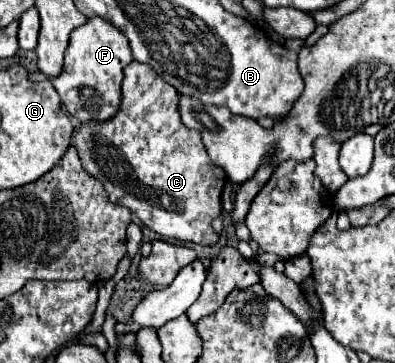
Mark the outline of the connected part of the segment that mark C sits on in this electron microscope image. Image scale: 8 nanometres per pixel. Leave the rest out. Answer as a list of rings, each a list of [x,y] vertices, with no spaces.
[[[129,63],[125,67],[123,79],[123,97],[119,111],[103,121],[89,121],[73,129],[71,145],[77,149],[83,169],[101,181],[109,201],[131,209],[131,213],[147,225],[151,231],[163,237],[175,237],[181,241],[195,241],[199,245],[213,245],[219,241],[219,235],[213,231],[211,221],[221,213],[221,191],[225,185],[223,169],[215,167],[205,151],[199,131],[187,129],[179,115],[179,93],[175,87],[159,79],[151,67],[145,63]]]

